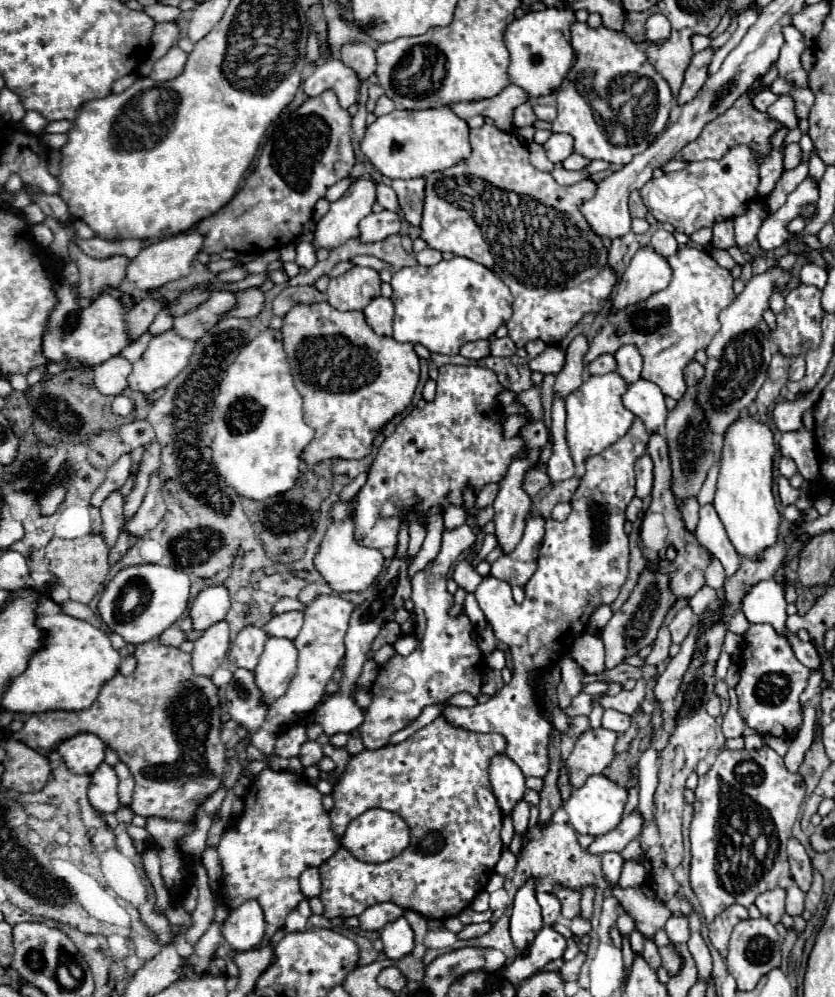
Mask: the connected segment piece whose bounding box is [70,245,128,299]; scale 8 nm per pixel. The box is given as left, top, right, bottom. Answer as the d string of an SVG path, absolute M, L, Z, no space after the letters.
M70 245L70 257L80 269L78 293L86 299L94 299L104 287L118 287L124 283L128 259L124 255L112 255L108 259L94 259Z

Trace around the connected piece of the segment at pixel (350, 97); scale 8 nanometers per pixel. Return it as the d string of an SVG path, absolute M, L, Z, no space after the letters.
M328 59L314 69L314 73L302 83L302 89L308 97L332 89L338 95L342 109L348 109L358 99L358 77L354 77L354 71L346 69L342 61Z

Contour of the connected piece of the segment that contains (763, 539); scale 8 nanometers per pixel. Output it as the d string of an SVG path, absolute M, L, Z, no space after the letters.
M756 415L740 417L734 425L730 425L728 433L724 435L722 467L714 507L726 527L728 539L732 541L736 553L750 561L758 561L762 551L778 541L780 513L776 509L772 493L774 451L776 445L770 427L762 423Z

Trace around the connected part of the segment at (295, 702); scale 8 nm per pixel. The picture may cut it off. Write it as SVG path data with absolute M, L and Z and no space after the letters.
M324 595L306 607L304 627L300 635L294 639L294 643L298 645L296 677L292 679L284 699L276 699L270 705L266 715L266 721L270 725L288 727L296 723L296 717L300 713L312 711L322 701L326 693L326 683L334 677L334 671L338 669L338 663L344 657L344 635L346 635L346 625L352 611L354 611L354 605L350 601L334 595Z

